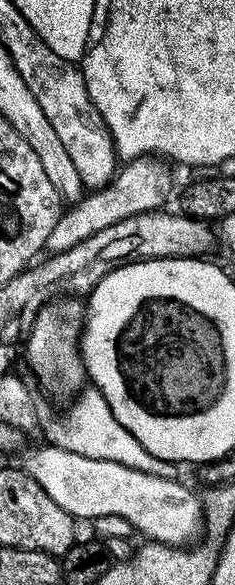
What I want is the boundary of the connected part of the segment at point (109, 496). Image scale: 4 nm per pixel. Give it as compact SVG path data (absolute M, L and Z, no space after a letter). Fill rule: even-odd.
M50 444L29 451L21 462L21 469L33 476L33 480L76 520L125 516L125 520L131 522L132 531L139 533L140 530L144 539L180 548L186 547L198 530L200 533L205 522L202 497L175 478L153 476L109 460L93 460Z

